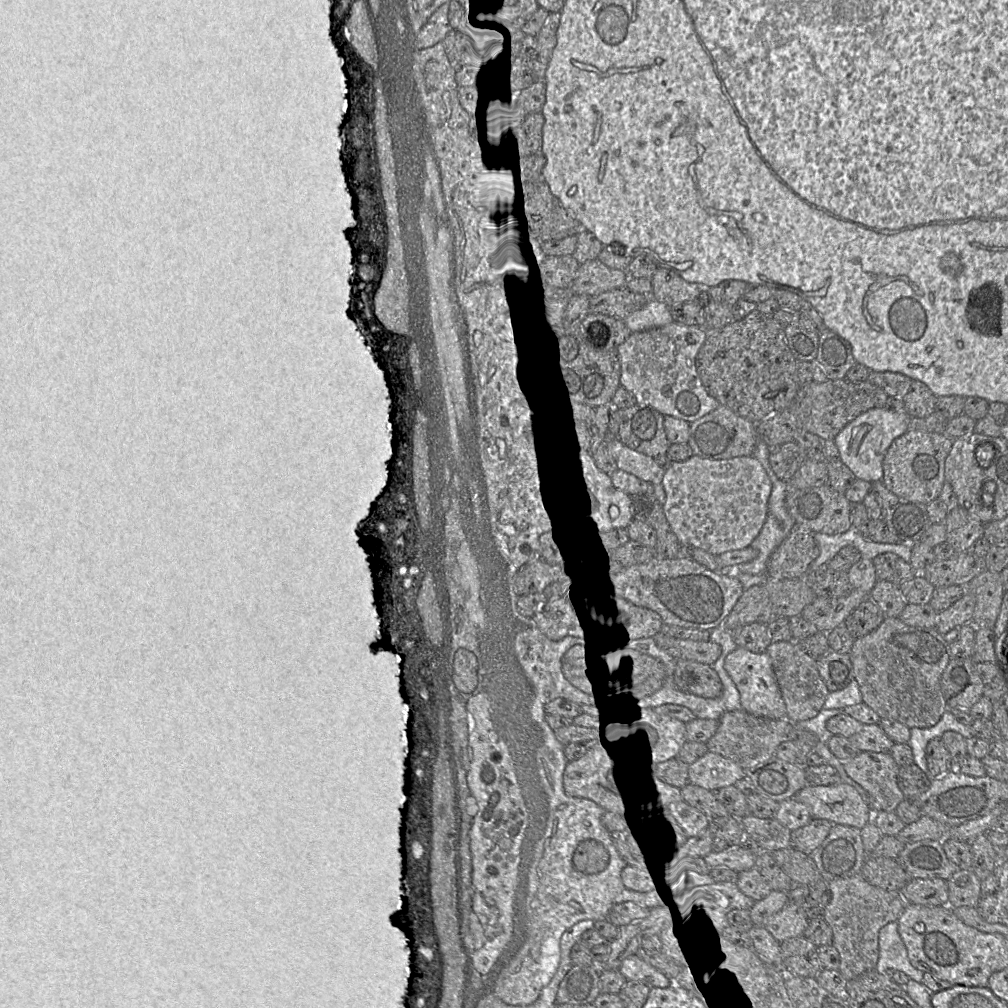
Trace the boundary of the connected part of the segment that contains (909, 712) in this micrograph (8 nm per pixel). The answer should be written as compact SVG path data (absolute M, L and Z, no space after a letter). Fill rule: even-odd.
M885 617L875 630L854 640L849 656L862 702L872 708L881 719L896 720L909 728L928 728L936 725L948 710L941 691L941 678L951 660L949 644L935 628L910 626L899 617Z

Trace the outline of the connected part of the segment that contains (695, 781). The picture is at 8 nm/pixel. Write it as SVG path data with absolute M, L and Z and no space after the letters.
M706 752L697 760L685 765L685 784L715 790L744 777L744 770L720 754Z

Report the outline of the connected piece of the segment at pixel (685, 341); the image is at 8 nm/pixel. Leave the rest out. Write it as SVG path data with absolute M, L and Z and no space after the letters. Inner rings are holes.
M676 322L631 332L616 349L620 386L633 394L636 404L648 405L663 416L673 416L688 423L714 411L720 404L704 388L695 366L697 353L707 335L702 327Z

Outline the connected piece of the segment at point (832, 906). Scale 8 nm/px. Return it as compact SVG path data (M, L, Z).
M861 874L843 879L834 879L828 881L827 884L831 892L831 898L823 908L822 917L831 928L832 945L839 953L840 966L838 971L849 981L866 972L876 970L879 959L879 932L887 924L898 921L907 903L900 891L877 888L869 884Z

